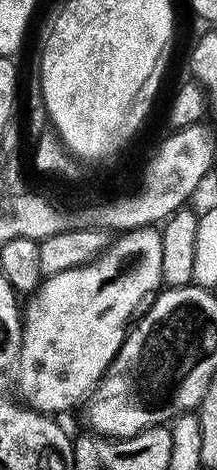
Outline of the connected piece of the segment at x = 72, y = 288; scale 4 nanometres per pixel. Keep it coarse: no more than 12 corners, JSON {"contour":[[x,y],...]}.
{"contour":[[122,232],[25,307],[17,391],[98,388],[160,290],[162,234]]}

